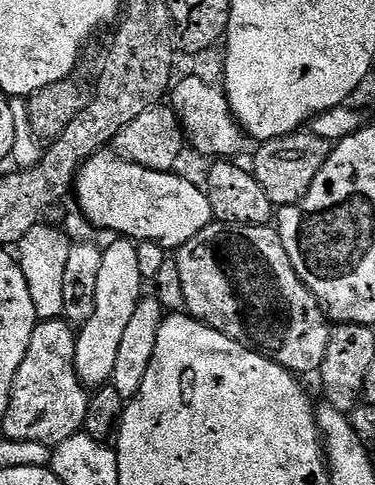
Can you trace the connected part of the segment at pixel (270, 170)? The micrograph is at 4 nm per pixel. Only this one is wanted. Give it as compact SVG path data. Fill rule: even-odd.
M296 131L262 142L258 148L255 165L253 164L257 183L265 187L265 195L269 195L272 206L282 207L297 203L305 195L305 191L309 191L313 179L317 179L317 171L321 171L325 159L331 154L333 145L309 131Z

